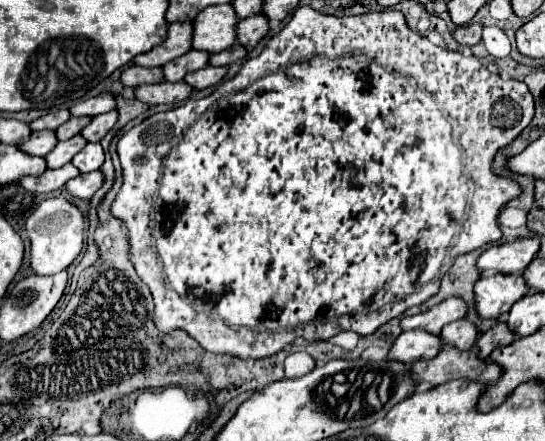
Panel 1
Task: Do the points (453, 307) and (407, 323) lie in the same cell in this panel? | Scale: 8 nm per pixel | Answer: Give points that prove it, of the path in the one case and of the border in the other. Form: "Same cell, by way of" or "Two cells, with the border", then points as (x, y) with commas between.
Same cell, by way of (430, 317)

